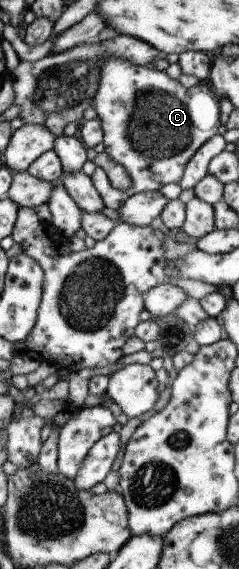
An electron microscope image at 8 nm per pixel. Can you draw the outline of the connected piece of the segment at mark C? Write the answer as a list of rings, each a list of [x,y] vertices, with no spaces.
[[[111,53],[103,59],[103,65],[98,68],[97,75],[99,75],[99,87],[95,89],[95,95],[93,95],[93,99],[91,99],[91,107],[95,113],[96,118],[99,119],[99,125],[102,131],[102,143],[105,154],[116,164],[121,165],[128,174],[129,180],[132,185],[128,187],[125,191],[113,188],[103,169],[96,168],[93,171],[93,175],[90,176],[91,184],[95,189],[97,195],[101,199],[103,206],[109,209],[113,209],[113,211],[117,211],[119,209],[121,203],[131,197],[131,195],[140,193],[140,192],[151,192],[152,190],[159,190],[163,185],[167,185],[169,183],[179,184],[179,181],[182,177],[183,169],[187,164],[187,161],[193,156],[193,153],[208,141],[213,135],[217,134],[217,129],[220,127],[219,123],[219,101],[217,97],[214,95],[212,91],[210,91],[209,87],[205,87],[203,85],[195,85],[191,87],[191,89],[185,89],[179,81],[171,79],[171,77],[167,77],[167,73],[165,71],[160,71],[155,69],[154,62],[147,63],[147,65],[131,65],[129,61],[125,61],[125,59],[119,59],[119,57],[113,57]]]

